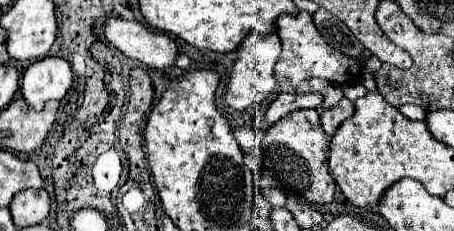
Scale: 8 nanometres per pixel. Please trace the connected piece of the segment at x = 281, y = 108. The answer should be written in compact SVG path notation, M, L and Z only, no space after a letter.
M279 94L275 102L271 102L267 114L265 114L265 122L271 126L277 120L281 120L283 116L301 110L301 108L317 108L323 102L321 94Z

